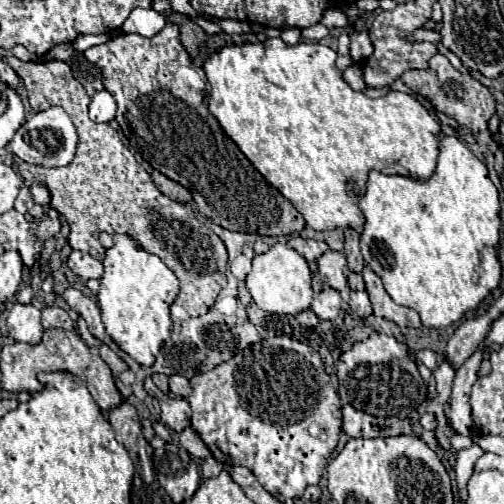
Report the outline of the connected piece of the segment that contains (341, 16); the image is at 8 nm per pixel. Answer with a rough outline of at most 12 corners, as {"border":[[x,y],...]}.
{"border":[[327,9],[321,23],[327,29],[347,27],[347,15],[339,9]]}

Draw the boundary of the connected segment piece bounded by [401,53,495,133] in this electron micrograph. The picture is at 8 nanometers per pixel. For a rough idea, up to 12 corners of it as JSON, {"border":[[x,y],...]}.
{"border":[[437,53],[401,81],[473,133],[495,113],[491,91]]}

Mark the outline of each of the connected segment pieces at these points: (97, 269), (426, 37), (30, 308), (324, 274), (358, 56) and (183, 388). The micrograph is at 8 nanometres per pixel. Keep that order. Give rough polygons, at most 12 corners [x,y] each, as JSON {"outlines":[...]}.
{"outlines":[[[81,251],[69,255],[69,269],[81,279],[101,279],[103,263]],[[417,29],[409,41],[437,43],[441,35],[435,29]],[[13,303],[9,337],[37,345],[45,331],[35,305]],[[325,251],[319,277],[325,285],[347,287],[347,259],[343,253]],[[355,31],[351,35],[349,53],[353,61],[371,55],[369,35]],[[183,375],[169,377],[169,389],[177,397],[189,397],[193,391]]]}

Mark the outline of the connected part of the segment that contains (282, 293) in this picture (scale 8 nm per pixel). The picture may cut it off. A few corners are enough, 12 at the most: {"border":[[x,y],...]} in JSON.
{"border":[[277,243],[245,279],[255,305],[297,315],[313,301],[307,261]]}

